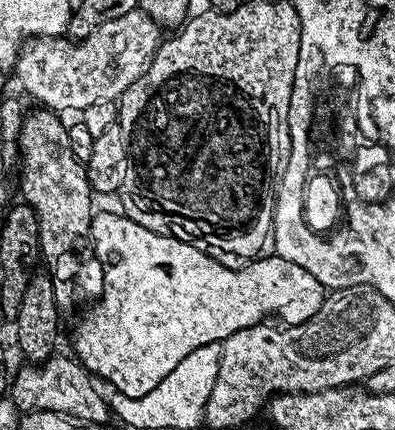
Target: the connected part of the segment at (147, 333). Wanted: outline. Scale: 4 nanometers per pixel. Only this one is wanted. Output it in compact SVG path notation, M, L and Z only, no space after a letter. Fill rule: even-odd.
M123 212L97 213L92 229L96 256L104 263L104 292L96 304L100 306L93 305L93 310L77 324L72 346L76 349L75 357L89 374L97 379L105 378L117 390L117 395L126 398L141 398L158 388L162 380L172 377L174 368L194 348L215 342L222 344L234 332L271 319L268 318L271 314L284 314L283 321L289 326L302 324L324 303L326 287L298 262L260 256L247 264L227 266L188 242L142 228L142 224L130 220Z

